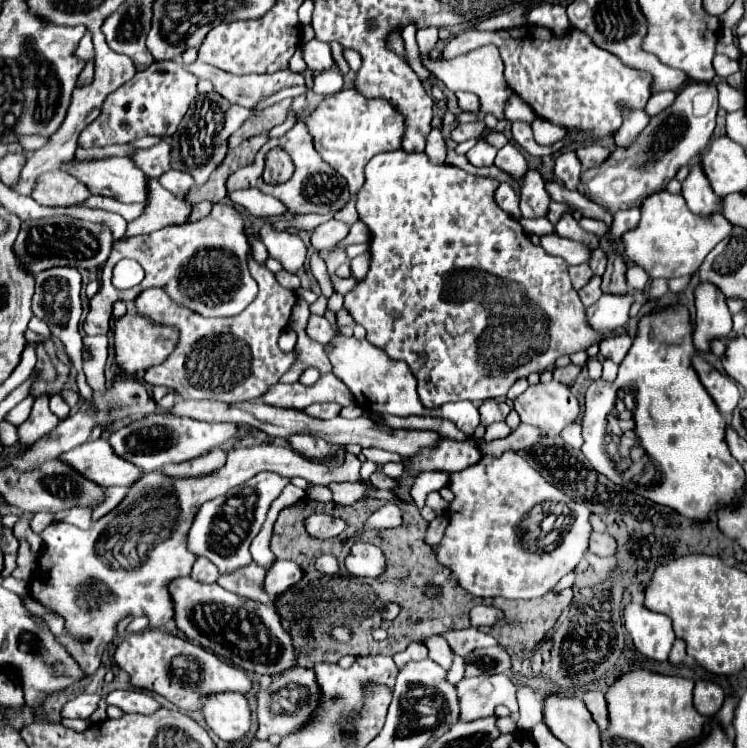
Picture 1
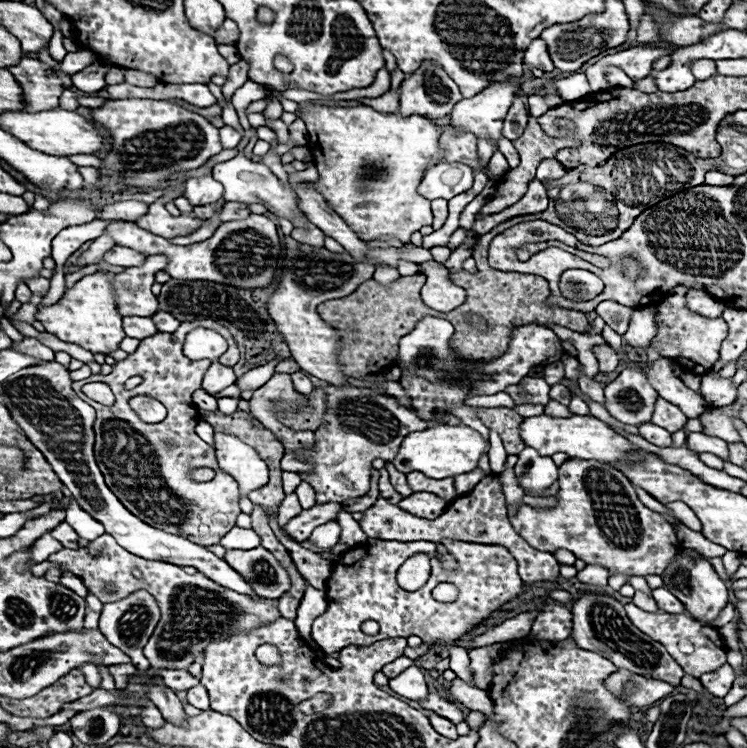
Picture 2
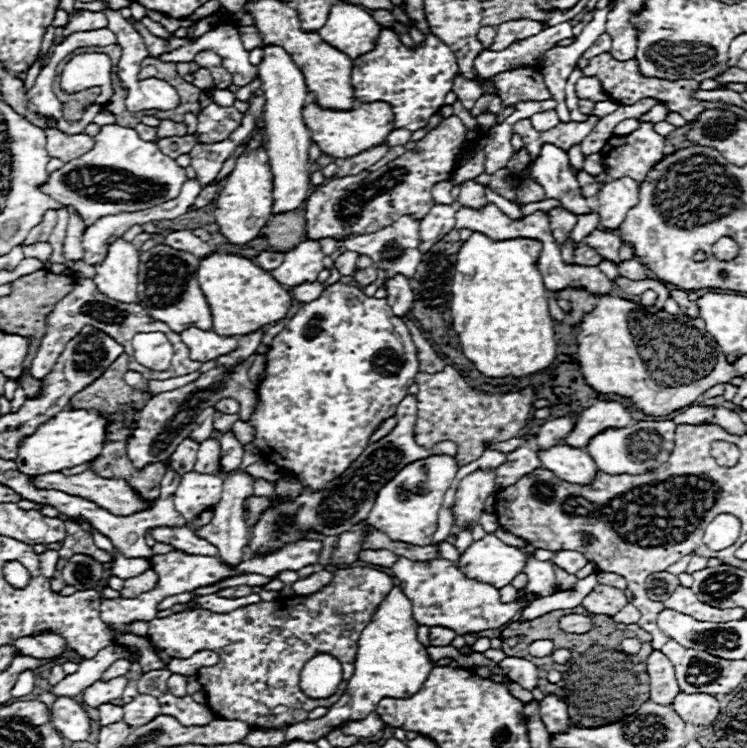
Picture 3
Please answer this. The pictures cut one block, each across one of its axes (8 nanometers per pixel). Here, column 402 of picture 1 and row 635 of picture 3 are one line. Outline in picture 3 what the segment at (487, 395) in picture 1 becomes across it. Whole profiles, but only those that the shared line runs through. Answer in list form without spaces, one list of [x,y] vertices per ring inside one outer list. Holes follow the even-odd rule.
[[[340,568],[334,572],[332,582],[322,586],[318,592],[310,596],[290,596],[286,600],[274,602],[258,602],[246,608],[232,610],[228,614],[214,614],[208,610],[194,610],[194,612],[180,612],[168,618],[154,618],[150,620],[150,638],[152,642],[162,648],[172,658],[190,658],[200,650],[212,650],[220,656],[218,664],[200,668],[196,672],[202,690],[206,692],[208,708],[226,720],[242,720],[250,724],[252,730],[272,730],[280,726],[290,726],[294,722],[302,722],[308,718],[308,712],[338,702],[342,692],[346,692],[348,680],[354,672],[354,660],[358,650],[358,640],[362,630],[370,624],[376,608],[380,602],[390,594],[394,588],[394,580],[372,568]],[[316,654],[330,654],[340,660],[342,664],[342,684],[338,684],[336,692],[330,698],[310,698],[300,690],[300,670],[304,664],[314,658]]]

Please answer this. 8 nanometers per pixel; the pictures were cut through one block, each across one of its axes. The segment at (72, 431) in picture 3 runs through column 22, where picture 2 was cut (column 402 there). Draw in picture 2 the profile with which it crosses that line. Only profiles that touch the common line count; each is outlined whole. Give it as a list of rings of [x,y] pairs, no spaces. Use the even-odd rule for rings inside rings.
[[[436,424],[432,428],[420,430],[420,432],[412,432],[410,436],[404,438],[398,456],[394,460],[390,460],[396,470],[410,474],[410,472],[422,472],[428,478],[450,478],[456,474],[464,474],[476,468],[480,456],[484,454],[486,448],[486,440],[472,428],[460,424],[460,426],[450,426],[450,424]]]

